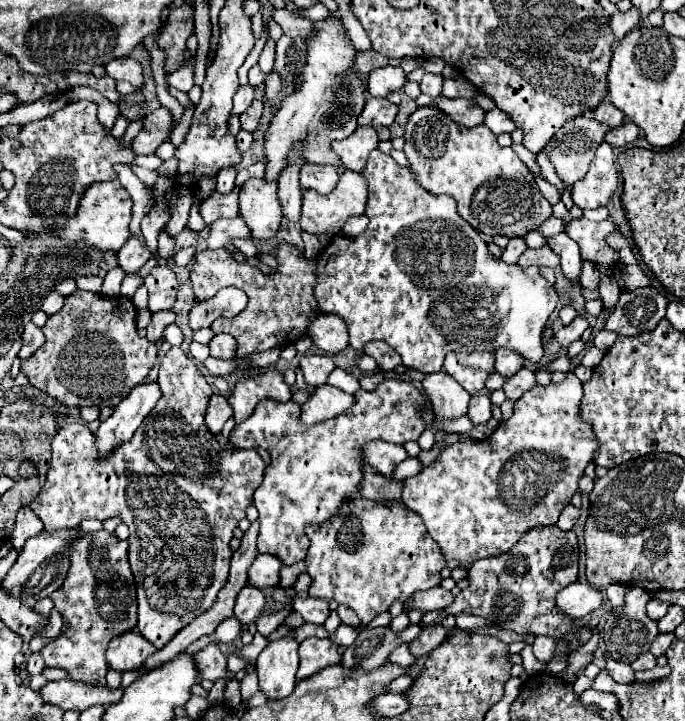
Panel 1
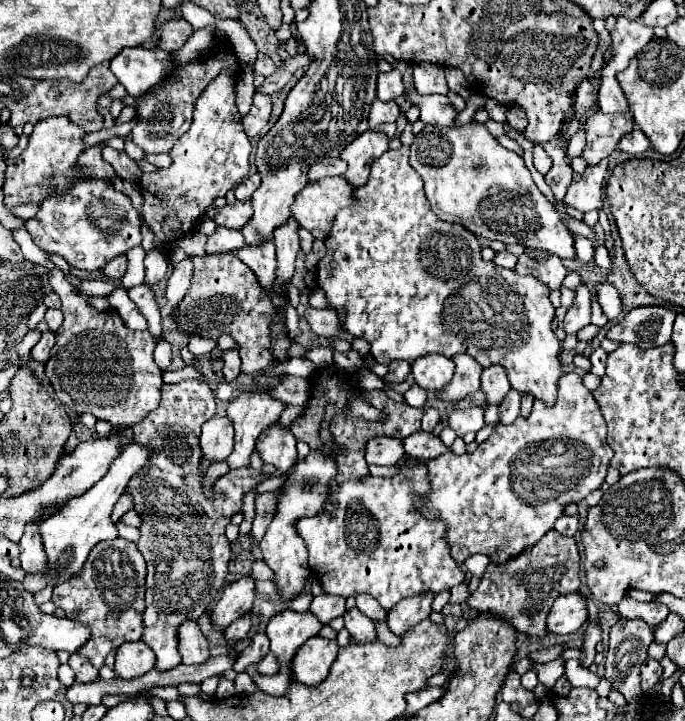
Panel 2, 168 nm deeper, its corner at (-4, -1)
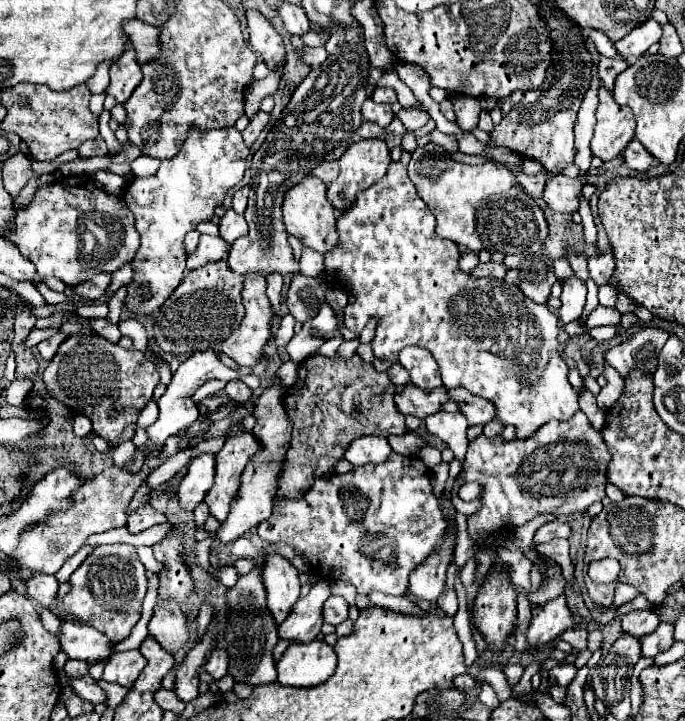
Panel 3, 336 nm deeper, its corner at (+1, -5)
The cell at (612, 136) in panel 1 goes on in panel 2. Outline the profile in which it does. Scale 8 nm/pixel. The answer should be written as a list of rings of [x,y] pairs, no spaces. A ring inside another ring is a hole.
[[[636,129],[628,135],[624,135],[624,139],[620,139],[618,149],[628,153],[630,157],[642,157],[642,153],[650,149],[650,143],[648,143],[648,139],[644,139],[644,133],[640,129]]]

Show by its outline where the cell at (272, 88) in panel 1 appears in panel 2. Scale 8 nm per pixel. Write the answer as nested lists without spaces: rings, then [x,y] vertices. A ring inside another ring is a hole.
[[[258,53],[258,59],[256,59],[256,63],[254,63],[254,71],[260,73],[260,75],[270,75],[272,69],[276,69],[274,61],[272,61],[268,55]]]

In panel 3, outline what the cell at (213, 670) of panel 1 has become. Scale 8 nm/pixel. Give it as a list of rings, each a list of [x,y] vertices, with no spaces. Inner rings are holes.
[[[173,601],[155,605],[153,617],[151,617],[147,629],[155,639],[159,639],[159,645],[163,645],[169,653],[183,649],[189,641],[187,617],[179,609],[179,605],[175,605]]]

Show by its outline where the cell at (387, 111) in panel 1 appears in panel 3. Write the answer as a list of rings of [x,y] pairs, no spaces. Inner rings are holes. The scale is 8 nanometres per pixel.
[[[367,99],[361,107],[361,113],[363,113],[363,119],[365,121],[371,121],[371,123],[377,123],[381,127],[387,127],[393,119],[393,111],[391,111],[391,105],[379,105],[379,103],[373,103],[371,99]]]

